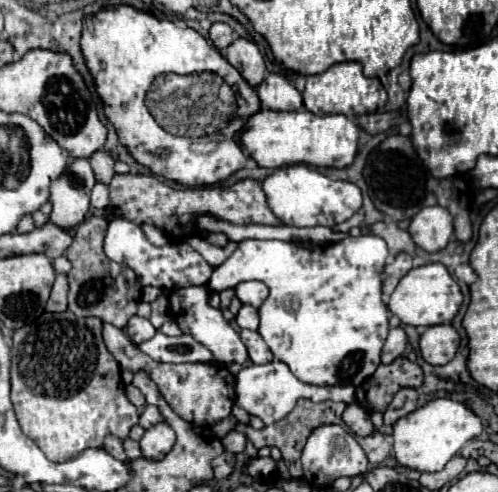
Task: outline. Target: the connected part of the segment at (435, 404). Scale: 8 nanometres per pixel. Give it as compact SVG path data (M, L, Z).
M434 398L422 408L410 412L394 424L394 454L400 466L414 468L418 472L442 470L460 448L482 434L482 420L464 404L450 398Z

